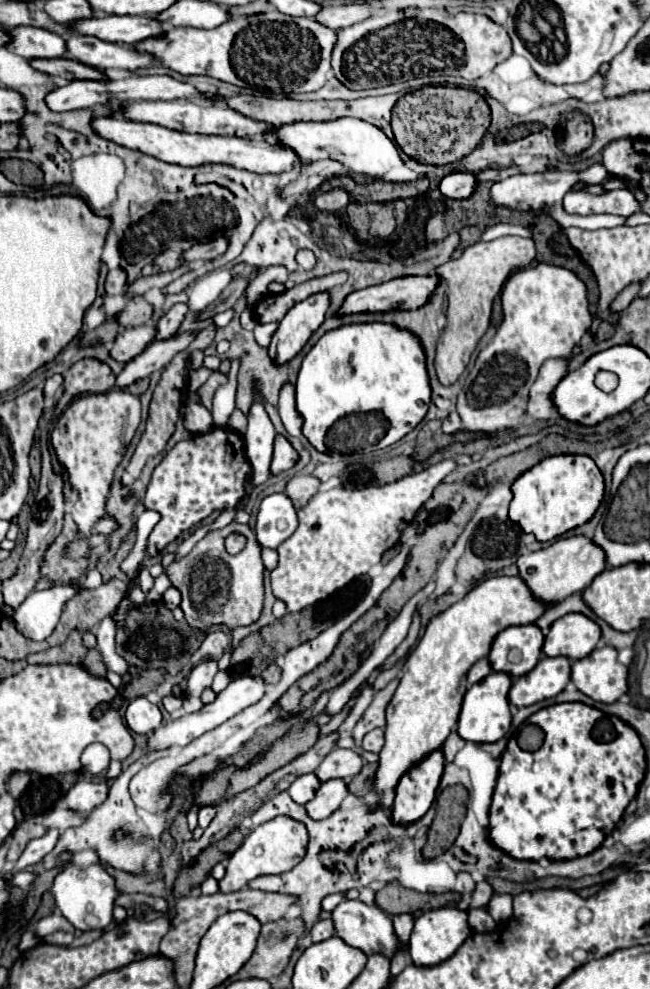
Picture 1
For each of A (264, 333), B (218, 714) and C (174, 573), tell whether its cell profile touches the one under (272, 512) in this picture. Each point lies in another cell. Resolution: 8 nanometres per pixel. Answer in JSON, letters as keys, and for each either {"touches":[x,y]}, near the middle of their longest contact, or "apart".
{"A":"apart","B":"apart","C":{"touches":[257,539]}}

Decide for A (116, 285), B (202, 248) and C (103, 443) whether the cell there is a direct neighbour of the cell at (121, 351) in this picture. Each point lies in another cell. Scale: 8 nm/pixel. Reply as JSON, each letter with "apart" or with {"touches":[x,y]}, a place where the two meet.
{"A":"apart","B":"apart","C":"apart"}

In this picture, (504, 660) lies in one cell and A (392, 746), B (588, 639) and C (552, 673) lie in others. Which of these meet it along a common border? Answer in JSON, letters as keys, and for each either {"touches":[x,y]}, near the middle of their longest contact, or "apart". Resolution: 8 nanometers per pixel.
{"A":{"touches":[506,628]},"B":{"touches":[542,645]},"C":{"touches":[530,670]}}

